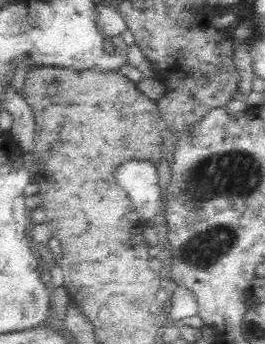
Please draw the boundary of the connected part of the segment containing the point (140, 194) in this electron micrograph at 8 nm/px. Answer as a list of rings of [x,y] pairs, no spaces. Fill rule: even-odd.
[[[126,160],[118,166],[114,176],[119,186],[129,193],[138,217],[146,222],[149,218],[159,220],[161,195],[156,166],[146,160]]]

